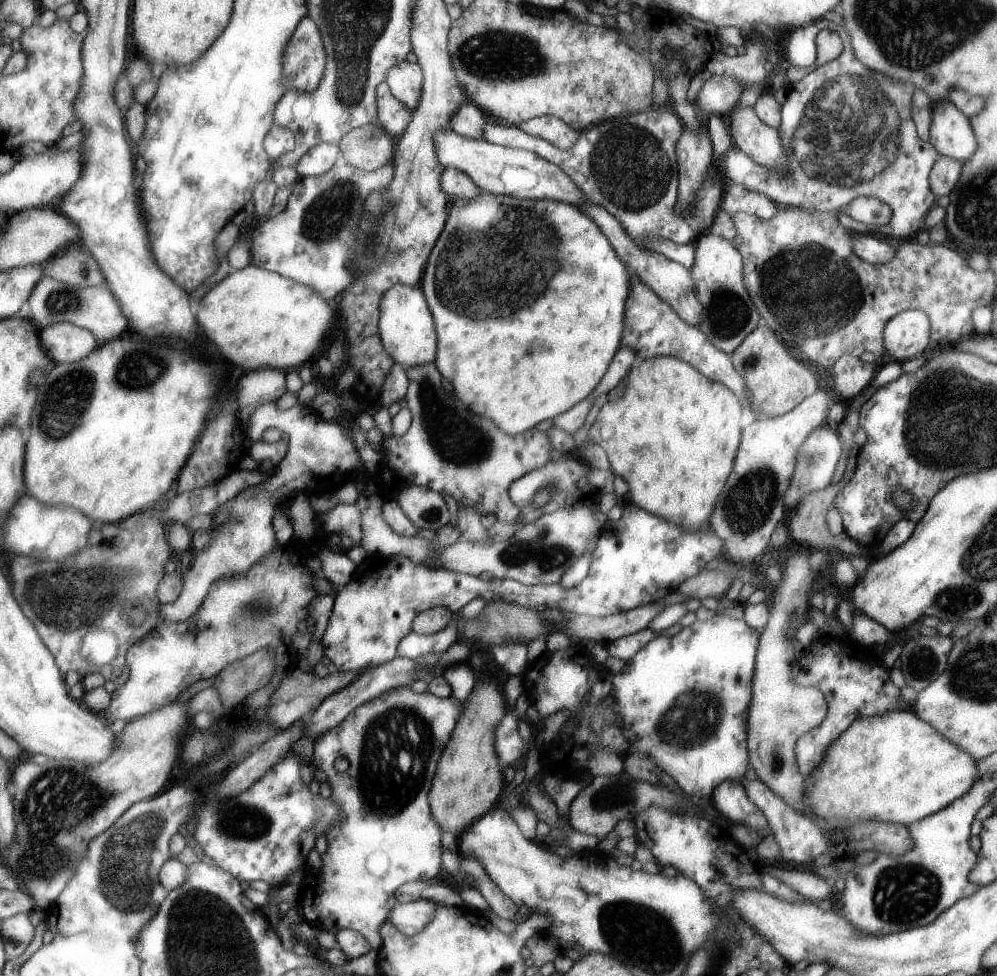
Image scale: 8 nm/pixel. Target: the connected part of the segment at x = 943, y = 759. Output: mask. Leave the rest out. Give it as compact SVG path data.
M910 708L888 711L878 716L860 717L830 746L814 778L808 778L814 784L806 788L803 804L830 823L841 821L842 828L862 821L888 821L908 826L964 796L978 780L977 774L977 760L971 754L940 734L931 723L910 712Z

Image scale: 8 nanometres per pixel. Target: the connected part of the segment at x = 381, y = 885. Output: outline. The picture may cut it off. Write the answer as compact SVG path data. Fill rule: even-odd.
M398 687L391 691L380 693L375 699L370 699L366 704L361 704L358 708L355 708L338 726L328 730L327 733L320 735L316 738L314 743L314 754L312 758L314 767L322 769L328 780L330 780L330 786L332 786L332 800L340 806L340 811L343 812L343 821L338 821L335 826L332 827L328 834L324 834L327 840L328 849L324 854L321 854L322 865L318 869L312 869L312 873L306 874L300 885L300 896L297 901L297 907L299 912L304 916L304 920L308 921L313 927L318 928L320 931L330 931L336 934L340 929L352 929L358 931L362 936L371 944L371 948L380 950L382 948L382 938L379 935L379 929L383 922L386 922L390 916L390 912L393 906L396 905L394 900L394 892L398 886L402 886L405 882L412 880L422 880L430 884L430 880L434 880L440 872L440 864L442 864L442 844L440 844L440 827L439 823L435 821L434 815L431 813L430 805L430 784L432 784L432 778L434 778L434 772L436 772L436 758L438 758L438 752L442 752L442 748L447 746L448 736L450 732L454 730L458 718L462 716L465 706L463 702L452 696L446 698L438 698L430 691L423 693L414 693L411 687ZM388 740L390 740L390 752L392 752L392 760L390 760L390 766L388 766ZM340 756L346 756L350 760L350 768L342 773L336 772L334 769L334 762L336 758Z

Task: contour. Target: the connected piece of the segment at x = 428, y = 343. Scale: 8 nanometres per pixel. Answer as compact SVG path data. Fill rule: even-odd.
M394 285L387 290L379 314L379 335L387 353L405 368L434 362L438 350L435 321L422 287Z

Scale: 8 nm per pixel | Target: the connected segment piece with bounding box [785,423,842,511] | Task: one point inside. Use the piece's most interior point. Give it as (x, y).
(817, 460)

